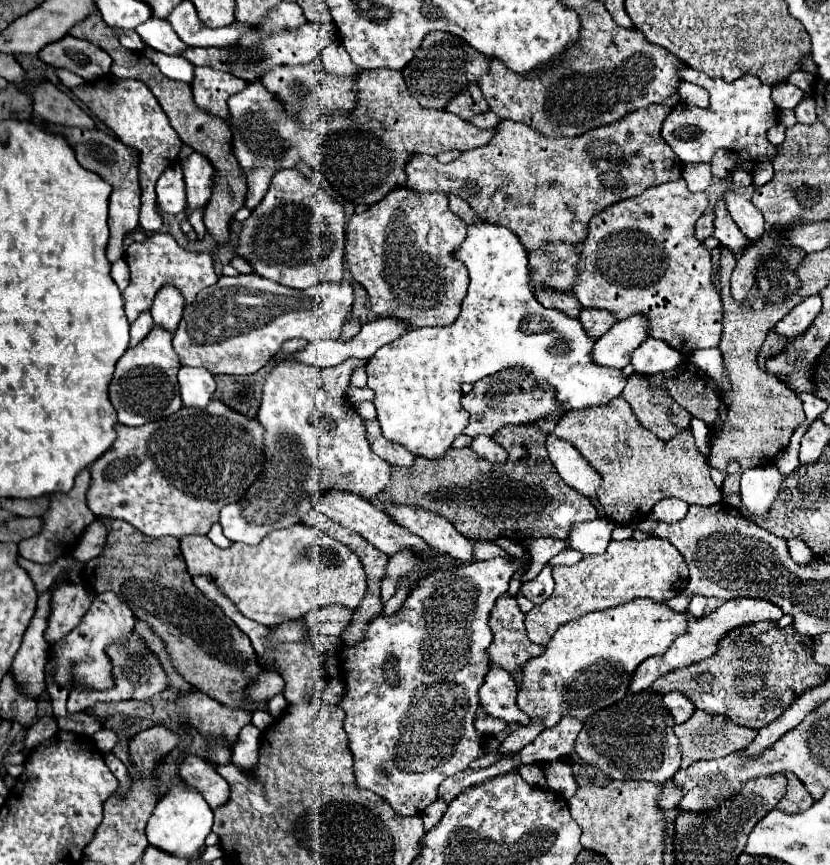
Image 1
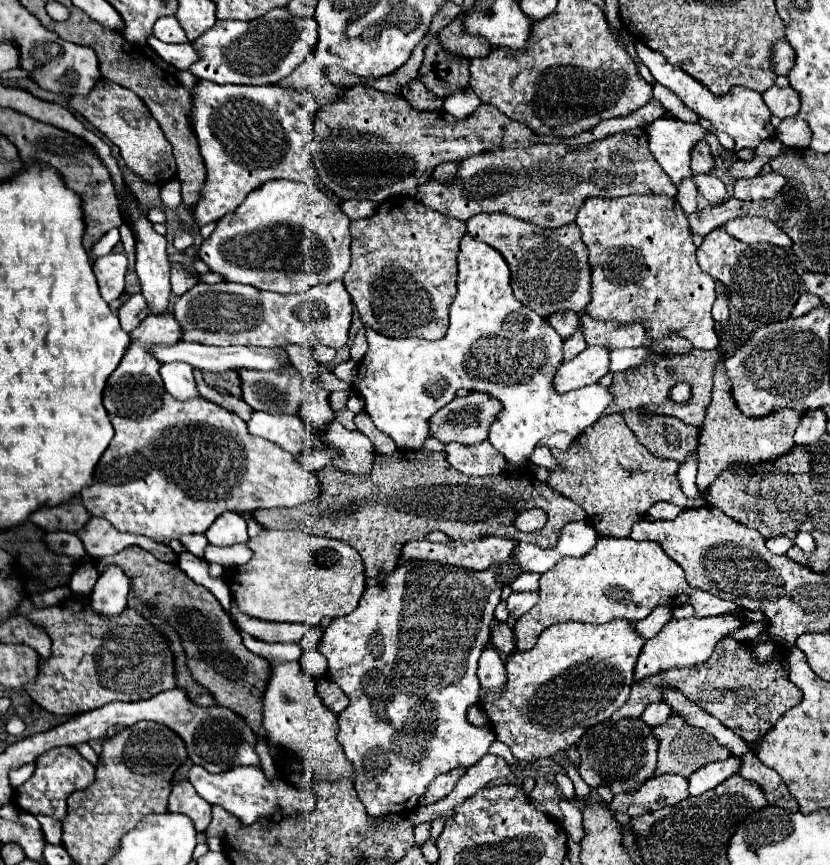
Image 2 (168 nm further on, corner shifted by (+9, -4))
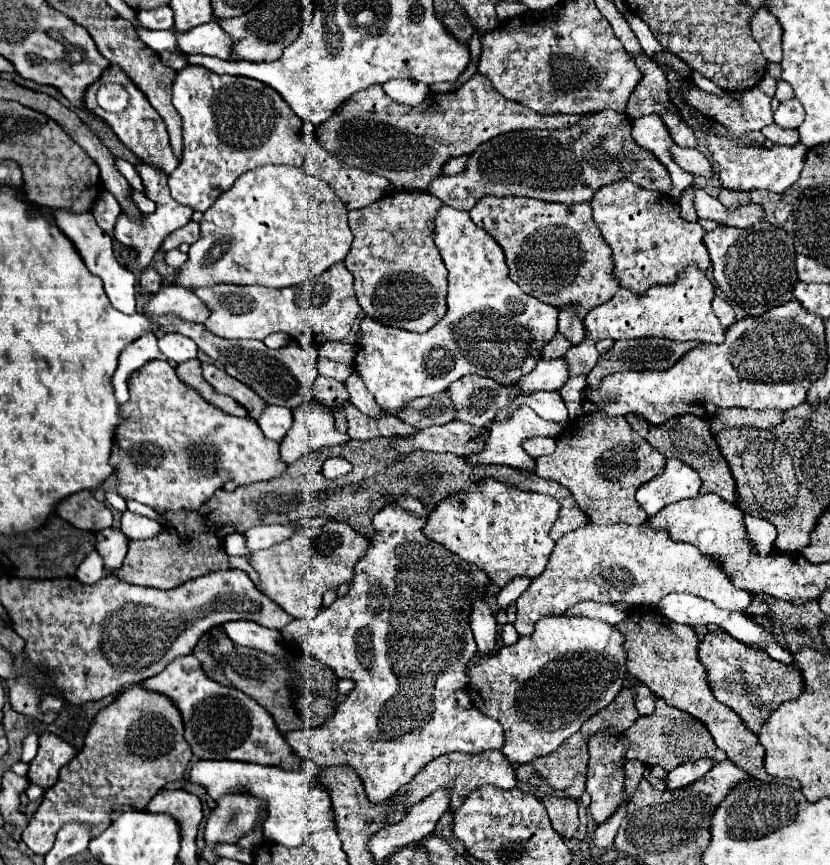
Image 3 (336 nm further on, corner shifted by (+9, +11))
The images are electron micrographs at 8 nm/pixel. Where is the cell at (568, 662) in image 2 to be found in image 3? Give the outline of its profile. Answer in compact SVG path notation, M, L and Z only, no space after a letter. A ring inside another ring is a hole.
M543 617L535 625L535 633L519 637L515 645L501 647L495 655L481 657L475 665L467 667L467 693L483 715L497 719L505 731L503 753L511 763L529 763L537 757L553 753L567 737L577 733L581 725L607 707L623 689L627 677L625 653L621 653L621 633L605 621L585 617Z

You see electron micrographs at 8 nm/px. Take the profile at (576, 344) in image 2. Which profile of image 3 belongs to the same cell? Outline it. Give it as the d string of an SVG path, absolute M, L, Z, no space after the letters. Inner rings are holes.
M559 333L553 337L553 341L549 341L545 347L543 347L543 353L541 353L541 359L559 359L567 353L569 349L569 341L565 341L565 337L561 337Z

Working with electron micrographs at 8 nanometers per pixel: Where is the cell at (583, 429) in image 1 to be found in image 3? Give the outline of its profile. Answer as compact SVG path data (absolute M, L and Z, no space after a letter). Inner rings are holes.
M605 413L581 415L563 429L557 449L549 457L539 457L535 475L569 489L579 509L597 525L629 523L643 525L647 515L635 501L635 489L661 473L665 459L633 429L625 417L605 417Z

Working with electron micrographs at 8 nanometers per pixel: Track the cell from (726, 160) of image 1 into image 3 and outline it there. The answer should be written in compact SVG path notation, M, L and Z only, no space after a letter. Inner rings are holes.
M641 51L639 55L631 55L631 59L635 61L635 65L639 67L639 71L641 71L641 81L637 83L637 87L633 89L633 93L631 93L631 97L629 97L629 101L627 101L627 111L625 111L625 115L627 117L631 117L631 119L637 119L637 117L643 117L643 115L653 115L653 113L657 113L661 119L663 119L663 123L667 125L667 129L669 129L669 135L673 137L673 141L677 143L677 145L681 145L681 147L695 147L695 135L693 135L693 131L691 131L691 127L681 119L681 115L677 113L677 109L671 105L671 101L669 101L669 95L667 95L667 77L665 77L665 73L657 67L657 65L653 65L651 63L651 59L647 57L647 53L645 51Z

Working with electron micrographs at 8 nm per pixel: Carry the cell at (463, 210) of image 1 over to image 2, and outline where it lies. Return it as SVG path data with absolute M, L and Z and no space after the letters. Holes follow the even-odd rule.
M477 214L467 222L467 232L501 252L511 268L515 298L539 316L547 318L553 310L581 312L589 302L589 264L577 224L543 230L505 214Z

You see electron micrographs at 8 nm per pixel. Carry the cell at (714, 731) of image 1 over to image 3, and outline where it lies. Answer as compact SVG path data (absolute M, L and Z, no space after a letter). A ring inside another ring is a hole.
M661 699L655 701L655 711L651 715L639 717L623 735L629 739L625 759L637 759L649 767L659 765L665 771L671 771L671 769L679 767L681 763L691 763L691 761L699 761L699 759L711 759L715 763L721 763L727 759L725 753L721 753L721 749L717 749L717 745L709 737L709 731L701 725L701 721L697 721L693 715L689 715L681 709L669 707Z

